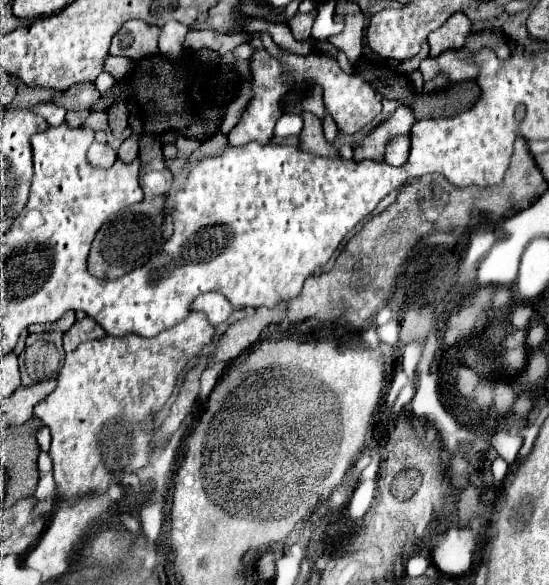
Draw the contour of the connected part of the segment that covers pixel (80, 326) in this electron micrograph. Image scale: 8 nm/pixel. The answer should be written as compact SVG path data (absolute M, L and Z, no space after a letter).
M84 317L82 321L76 321L68 333L63 335L63 347L66 353L74 351L82 341L104 337L104 329L90 317Z

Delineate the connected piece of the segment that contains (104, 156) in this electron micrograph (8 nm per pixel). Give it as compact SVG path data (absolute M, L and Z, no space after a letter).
M94 141L94 143L90 145L90 149L88 149L88 161L90 161L92 167L96 167L96 169L108 169L108 167L114 165L116 159L118 159L118 157L116 157L116 153L110 149L108 143L98 143L98 141Z

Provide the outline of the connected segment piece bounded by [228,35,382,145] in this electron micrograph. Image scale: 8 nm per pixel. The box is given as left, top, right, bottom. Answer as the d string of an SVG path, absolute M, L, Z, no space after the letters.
M250 35L248 41L256 49L256 53L252 57L254 97L252 97L252 103L242 113L242 119L238 121L238 125L228 133L230 145L244 145L248 141L256 141L256 143L262 143L262 145L268 143L274 135L276 121L283 114L282 99L284 99L286 91L300 89L303 92L307 85L322 85L326 111L332 115L338 129L344 131L344 133L360 131L360 127L368 125L376 117L376 113L380 113L382 105L380 105L378 93L370 87L370 83L366 83L358 75L346 75L338 67L336 59L326 59L316 51L312 51L308 57L298 57L298 55L292 55L292 53L286 51L286 61L280 67L280 61L274 59L270 53L266 53L266 49L262 47L262 41L256 35Z

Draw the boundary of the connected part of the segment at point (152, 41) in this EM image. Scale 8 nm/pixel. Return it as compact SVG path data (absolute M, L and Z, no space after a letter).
M126 21L112 39L110 55L122 55L130 59L142 59L158 53L158 33L156 25L144 21Z

